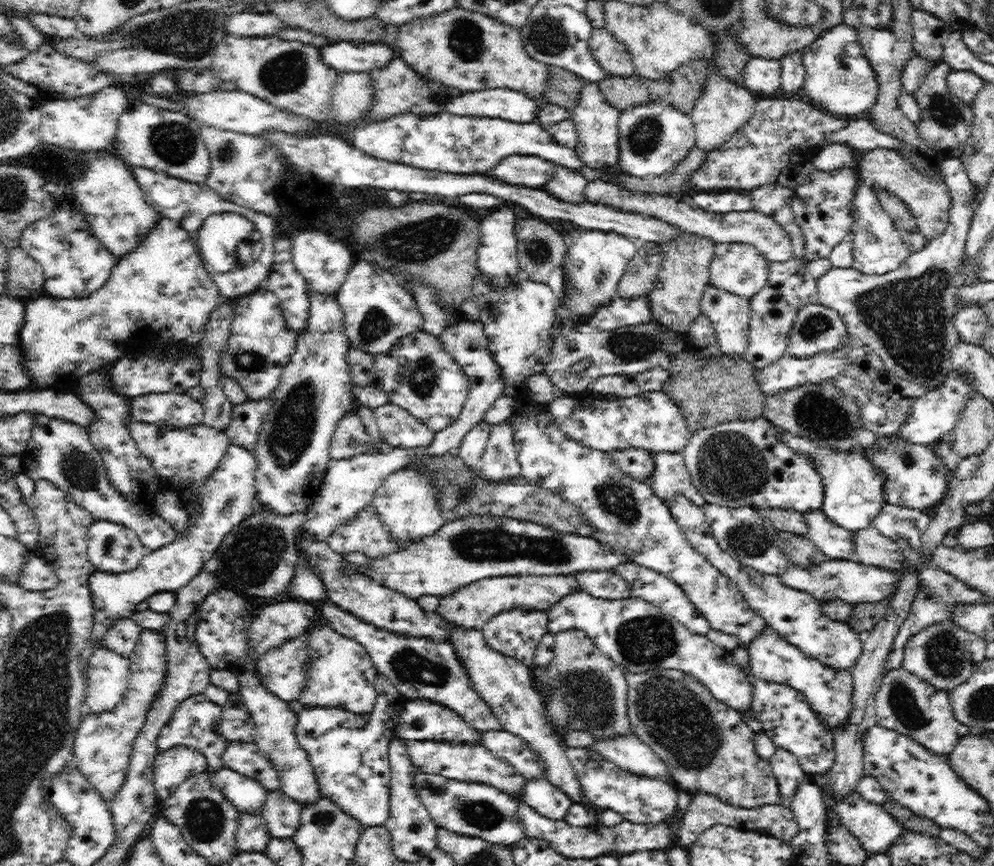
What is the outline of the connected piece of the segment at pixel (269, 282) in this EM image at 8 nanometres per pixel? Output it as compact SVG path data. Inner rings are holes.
M291 236L275 238L273 254L276 274L269 276L262 288L276 294L281 302L286 325L290 330L300 332L306 326L309 315L308 286L293 263L291 239Z

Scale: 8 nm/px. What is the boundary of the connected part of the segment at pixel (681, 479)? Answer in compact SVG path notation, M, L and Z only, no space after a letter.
M655 453L654 463L654 476L646 483L652 487L656 496L662 498L665 504L674 493L682 493L684 496L690 497L692 502L700 507L706 504L705 498L693 485L691 474L686 468L681 453Z

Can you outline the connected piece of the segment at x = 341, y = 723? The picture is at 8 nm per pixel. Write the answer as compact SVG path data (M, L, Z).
M382 674L375 680L377 699L372 712L356 713L336 705L303 707L297 714L295 733L314 767L322 796L336 803L360 826L381 827L390 816L391 763L389 742L406 699Z

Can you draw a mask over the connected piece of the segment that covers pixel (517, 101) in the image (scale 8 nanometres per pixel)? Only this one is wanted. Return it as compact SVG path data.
M492 88L452 97L443 107L447 113L458 116L475 114L513 123L534 123L534 114L542 104L534 99L528 99L528 95L520 91Z

